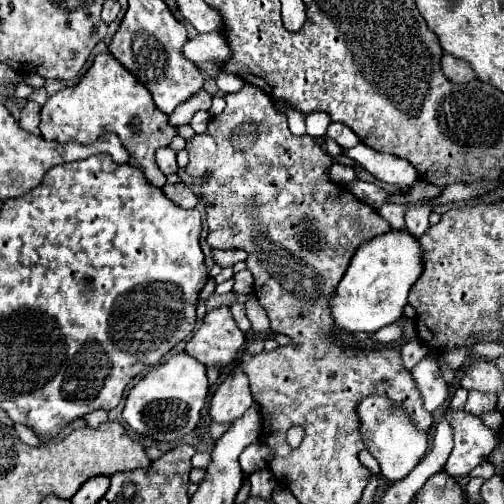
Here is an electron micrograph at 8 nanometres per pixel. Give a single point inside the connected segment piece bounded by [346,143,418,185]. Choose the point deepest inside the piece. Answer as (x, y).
(387, 168)

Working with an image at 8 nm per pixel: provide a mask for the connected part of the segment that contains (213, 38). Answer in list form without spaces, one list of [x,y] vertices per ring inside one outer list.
[[[220,31],[200,33],[194,39],[188,39],[182,47],[182,53],[186,59],[190,59],[196,65],[202,61],[214,61],[222,65],[230,57],[228,45],[224,43],[224,37]]]

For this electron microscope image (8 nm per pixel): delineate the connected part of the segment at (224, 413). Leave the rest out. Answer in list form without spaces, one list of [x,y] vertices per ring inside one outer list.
[[[236,367],[214,391],[210,399],[210,417],[216,423],[232,423],[242,417],[254,403],[248,387],[248,379],[240,367]]]

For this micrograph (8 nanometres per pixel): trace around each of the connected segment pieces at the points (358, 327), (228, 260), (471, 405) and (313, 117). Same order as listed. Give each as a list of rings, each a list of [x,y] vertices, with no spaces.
[[[388,231],[366,241],[350,261],[336,293],[330,297],[334,327],[348,333],[374,333],[402,317],[408,291],[422,273],[422,251],[408,231]]]
[[[212,249],[212,257],[220,267],[232,267],[238,261],[246,261],[246,251],[242,249]]]
[[[468,391],[468,401],[466,401],[466,411],[468,413],[486,413],[492,411],[498,403],[496,393],[484,393],[484,391]]]
[[[308,113],[305,119],[306,133],[313,138],[325,137],[330,123],[326,113]]]

